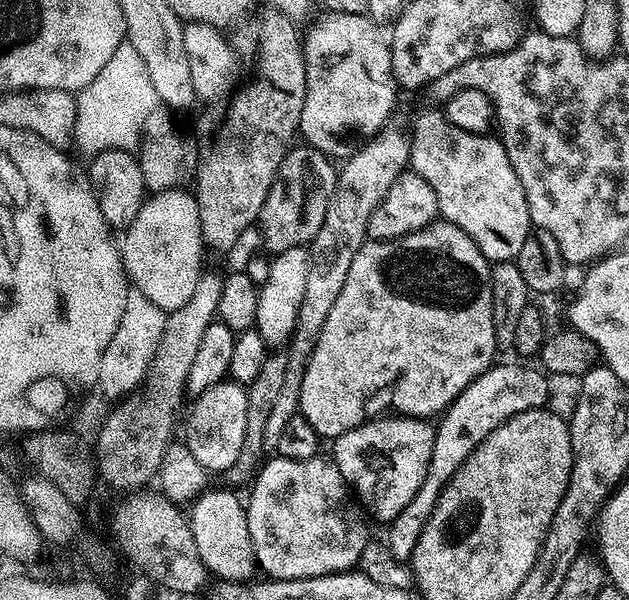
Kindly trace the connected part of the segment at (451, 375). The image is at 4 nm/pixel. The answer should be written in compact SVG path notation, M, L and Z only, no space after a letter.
M433 222L417 229L405 236L399 236L396 240L365 239L363 246L354 254L354 262L350 262L350 274L346 274L346 286L342 286L342 294L338 294L338 302L334 302L330 314L326 318L326 326L322 326L322 334L318 334L318 342L314 346L314 354L310 354L310 362L304 371L302 378L302 390L300 391L299 415L314 426L316 433L322 438L335 438L354 430L360 424L369 419L368 399L375 392L388 388L391 384L404 384L404 408L403 415L409 418L432 418L443 413L448 405L474 382L487 368L493 367L497 359L498 349L494 338L494 318L492 317L492 270L490 261L478 250L476 243L458 226L447 222Z

